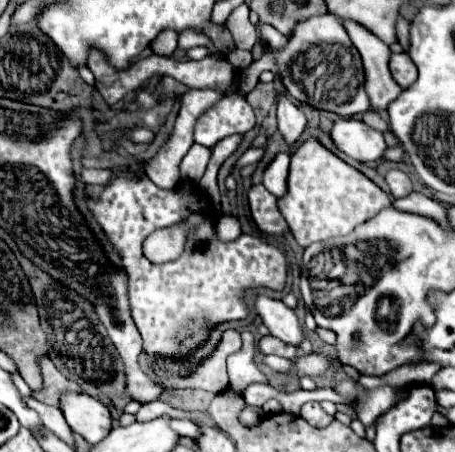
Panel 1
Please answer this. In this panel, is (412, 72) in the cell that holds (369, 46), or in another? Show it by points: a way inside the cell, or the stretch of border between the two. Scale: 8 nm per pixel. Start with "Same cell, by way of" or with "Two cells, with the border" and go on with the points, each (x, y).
Two cells, with the border (391, 53), (388, 67), (394, 81), (403, 90)

